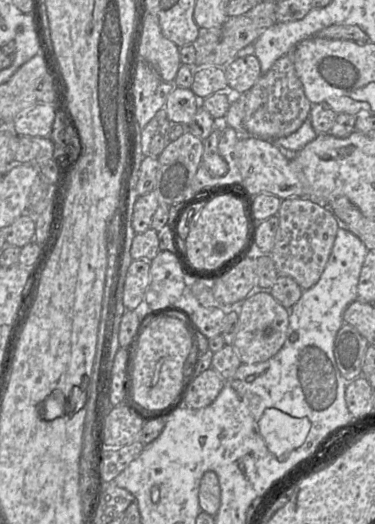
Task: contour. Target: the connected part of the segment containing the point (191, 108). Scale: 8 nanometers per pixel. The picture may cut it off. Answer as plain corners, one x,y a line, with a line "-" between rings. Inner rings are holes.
175,87
168,95
164,108
170,122
188,126
200,107
201,101
191,88

